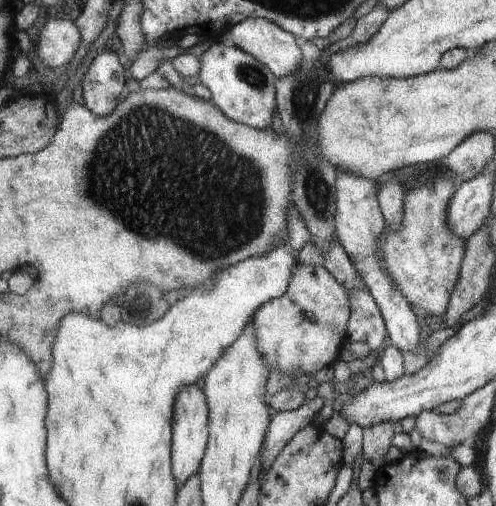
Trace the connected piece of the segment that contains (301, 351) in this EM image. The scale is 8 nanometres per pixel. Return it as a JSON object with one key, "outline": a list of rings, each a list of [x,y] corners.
{"outline":[[[299,262],[285,296],[266,303],[254,317],[252,326],[256,335],[256,346],[262,354],[264,364],[270,372],[277,370],[285,377],[315,374],[323,368],[333,366],[345,350],[347,344],[345,337],[348,336],[351,314],[350,290],[323,265],[307,265]]]}

